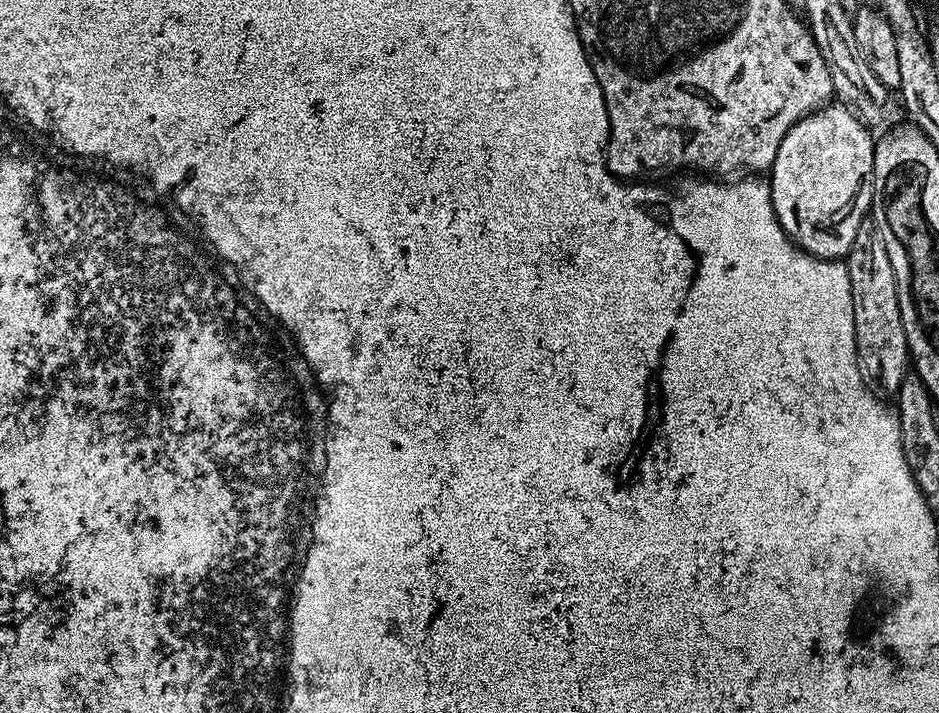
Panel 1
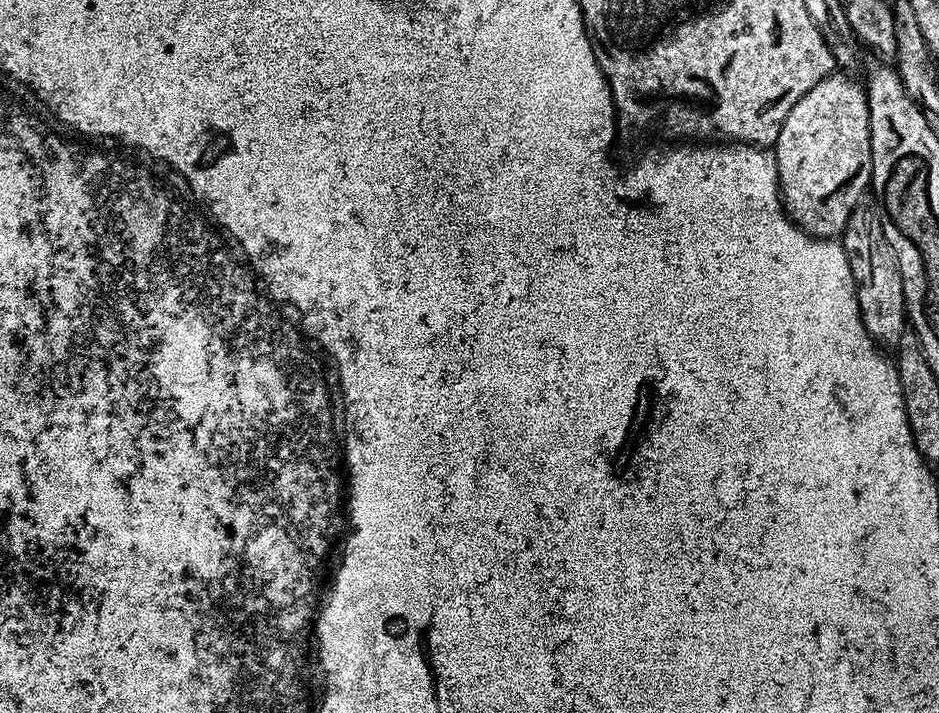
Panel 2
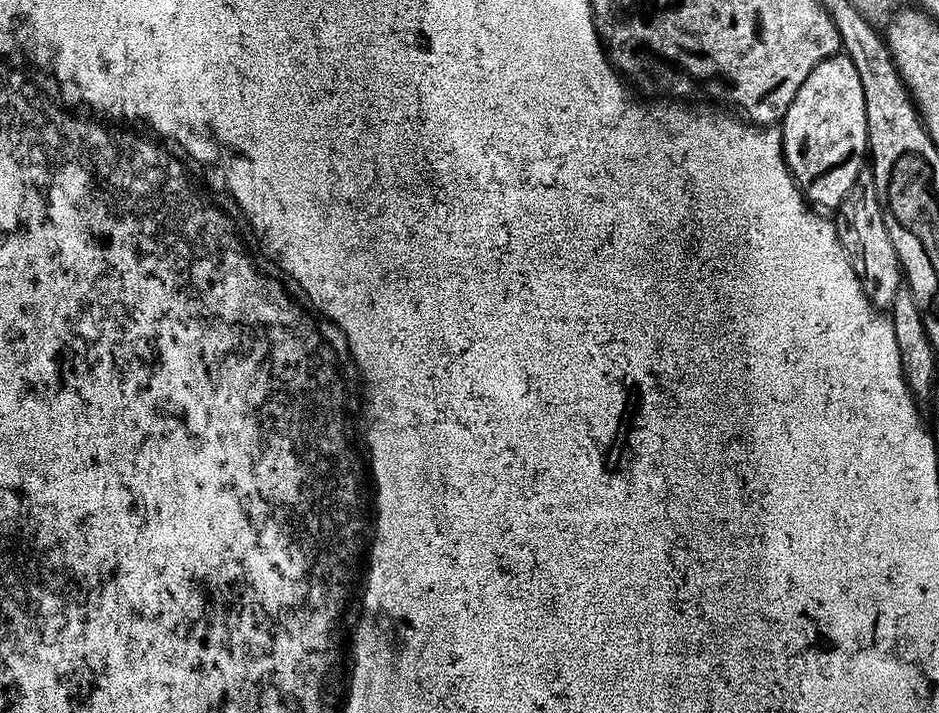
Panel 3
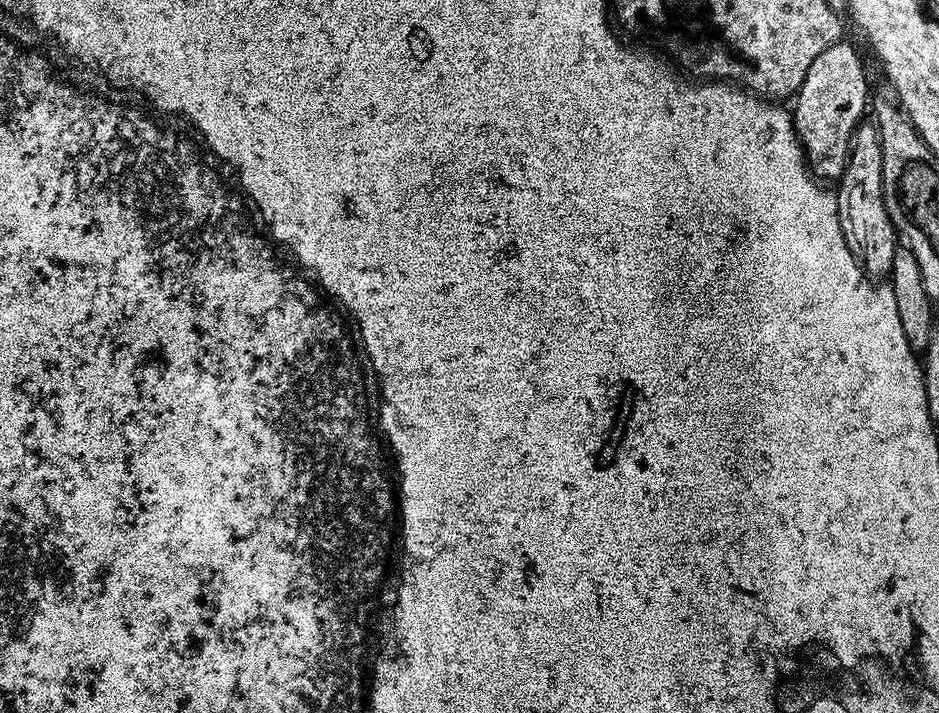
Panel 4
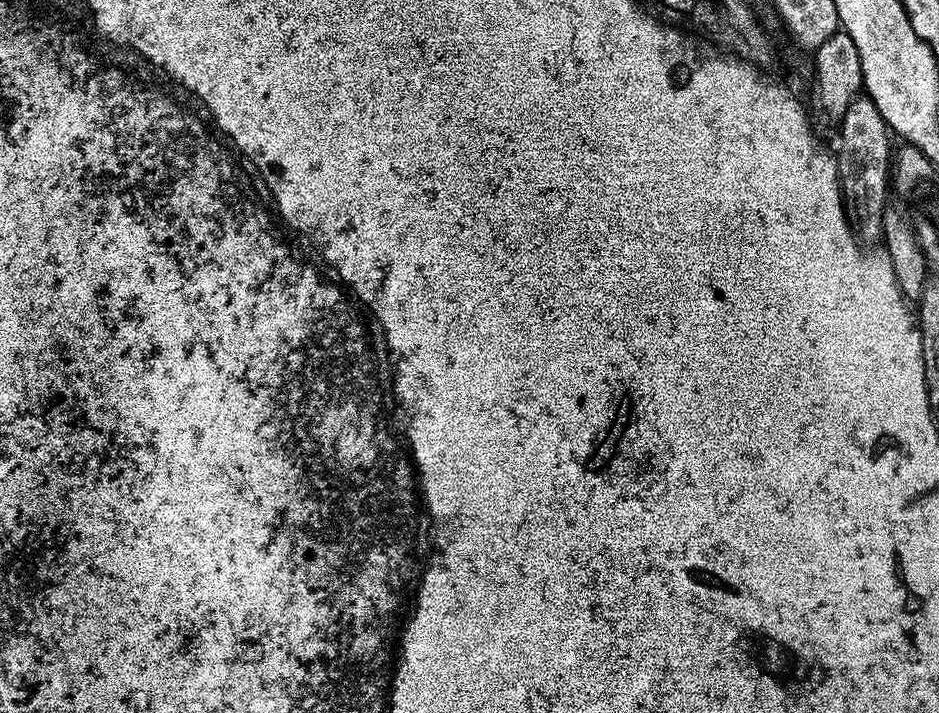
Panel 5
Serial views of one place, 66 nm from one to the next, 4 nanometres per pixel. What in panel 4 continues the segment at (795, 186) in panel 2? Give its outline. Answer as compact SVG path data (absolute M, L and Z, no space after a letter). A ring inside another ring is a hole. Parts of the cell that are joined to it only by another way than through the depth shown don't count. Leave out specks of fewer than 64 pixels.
M847 40L828 46L814 58L794 98L796 104L792 106L792 113L796 136L817 179L833 181L844 172L852 136L863 119L863 112L867 111L869 100L864 64Z

